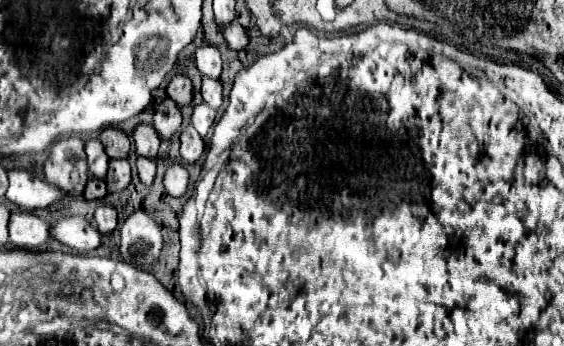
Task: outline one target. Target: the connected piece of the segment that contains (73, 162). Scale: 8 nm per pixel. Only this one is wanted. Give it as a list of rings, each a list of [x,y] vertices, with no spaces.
[[[77,136],[57,140],[45,160],[45,180],[61,188],[67,196],[81,198],[87,178],[83,140]]]

